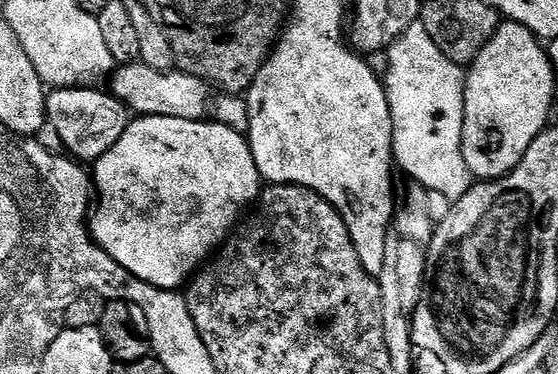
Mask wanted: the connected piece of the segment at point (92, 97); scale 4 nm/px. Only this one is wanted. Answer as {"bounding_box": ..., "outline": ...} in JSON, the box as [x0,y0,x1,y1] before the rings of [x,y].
{"bounding_box":[47,85,130,161],"outline":[[[77,85],[62,87],[47,92],[47,122],[58,129],[62,137],[64,151],[77,160],[95,161],[100,159],[122,137],[122,133],[130,122],[130,112],[123,103],[107,90],[91,91],[91,86]]]}

